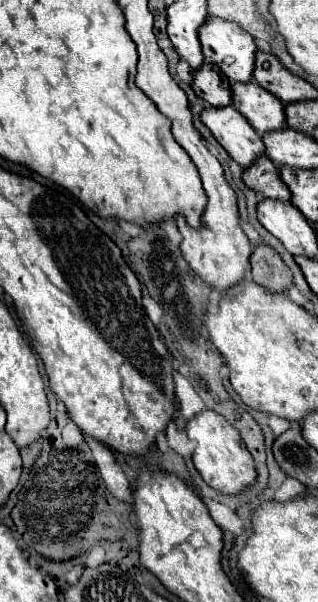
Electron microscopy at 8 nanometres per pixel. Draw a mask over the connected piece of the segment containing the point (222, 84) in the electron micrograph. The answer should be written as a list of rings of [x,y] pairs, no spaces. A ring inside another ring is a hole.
[[[202,64],[192,76],[192,90],[196,96],[206,100],[210,106],[228,106],[230,104],[230,82],[222,70],[214,64]]]

